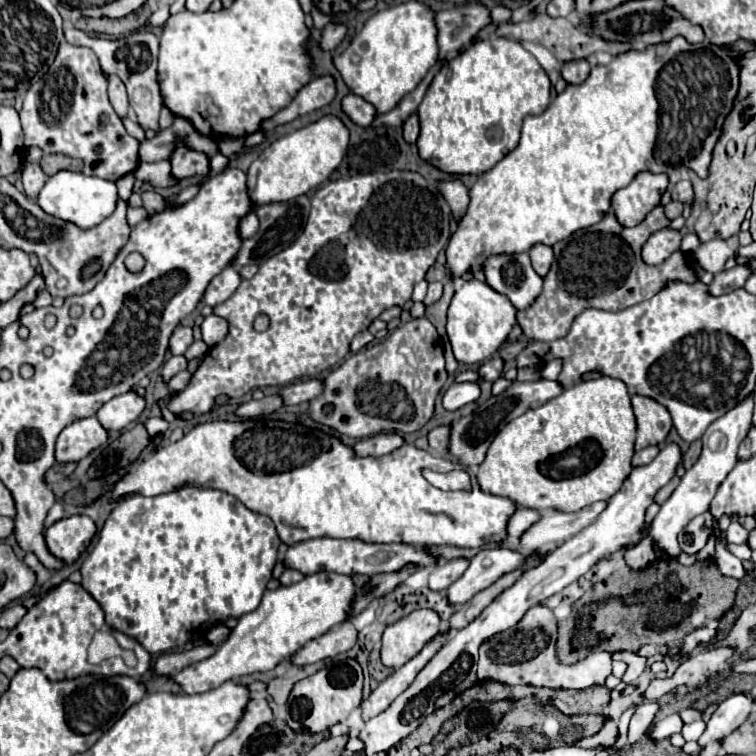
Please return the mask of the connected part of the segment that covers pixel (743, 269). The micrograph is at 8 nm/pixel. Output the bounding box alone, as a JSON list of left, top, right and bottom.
[709,266,751,296]

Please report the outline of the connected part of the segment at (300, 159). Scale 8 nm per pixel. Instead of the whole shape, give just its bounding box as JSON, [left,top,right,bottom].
[247,116,349,204]

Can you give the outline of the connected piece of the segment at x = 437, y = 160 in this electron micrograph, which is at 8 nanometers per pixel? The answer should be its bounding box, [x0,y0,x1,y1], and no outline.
[417,36,551,174]

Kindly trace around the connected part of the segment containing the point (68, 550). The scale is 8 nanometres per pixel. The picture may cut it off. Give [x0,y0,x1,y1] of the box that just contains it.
[45,516,95,564]

